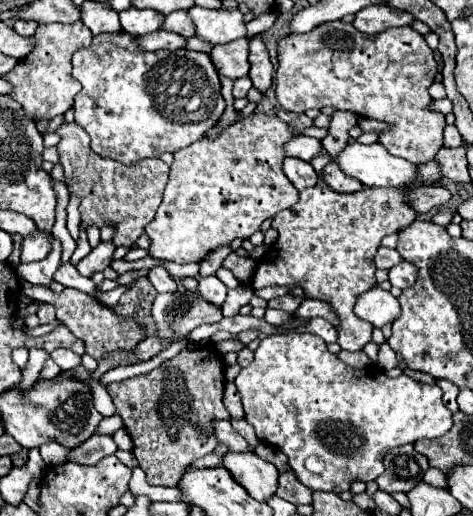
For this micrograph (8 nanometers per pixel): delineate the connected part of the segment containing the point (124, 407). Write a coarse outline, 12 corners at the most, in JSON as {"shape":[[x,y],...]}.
{"shape":[[215,346],[107,386],[153,486],[219,444]]}

